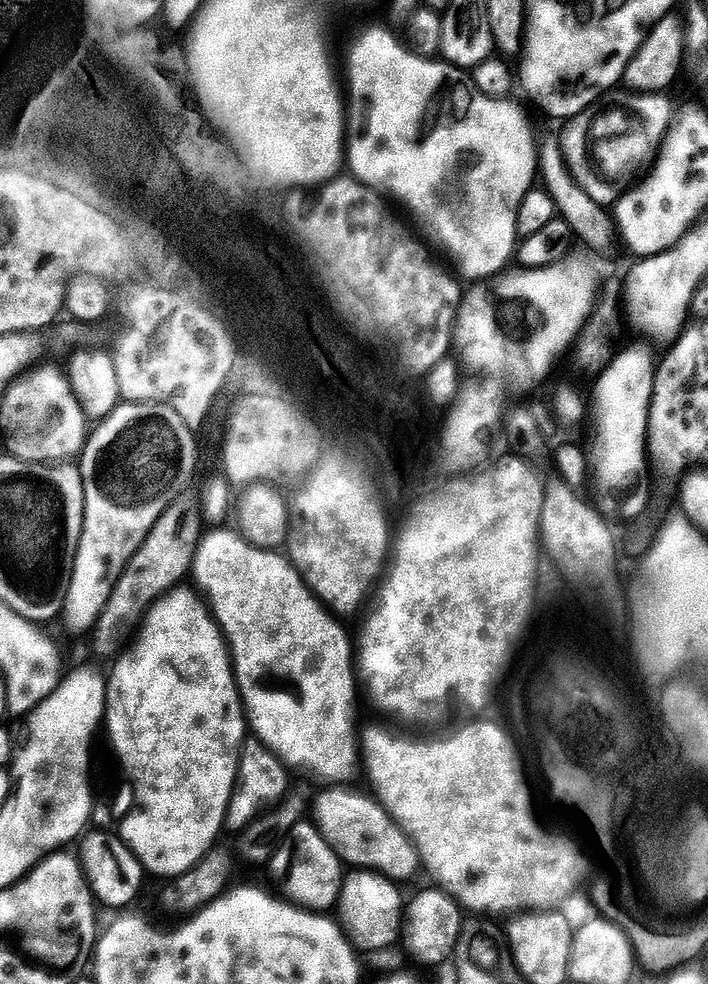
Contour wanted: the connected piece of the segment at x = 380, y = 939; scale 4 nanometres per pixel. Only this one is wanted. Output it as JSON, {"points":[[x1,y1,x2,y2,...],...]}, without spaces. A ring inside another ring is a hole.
{"points":[[352,870,345,875,344,885,340,891,340,902,338,905,338,923,348,935,348,941,352,947,364,952,384,952,392,943,399,941,406,919,406,896,399,892,397,885,389,880,387,876,381,876,378,872,366,872,363,870]]}

